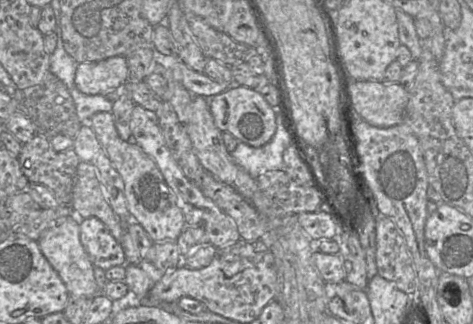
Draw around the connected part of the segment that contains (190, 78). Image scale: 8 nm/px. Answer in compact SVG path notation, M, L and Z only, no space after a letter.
M177 62L171 66L173 78L180 82L192 94L203 97L213 97L227 90L238 86L232 84L221 84L209 78L204 72L197 72L188 67L184 62Z

